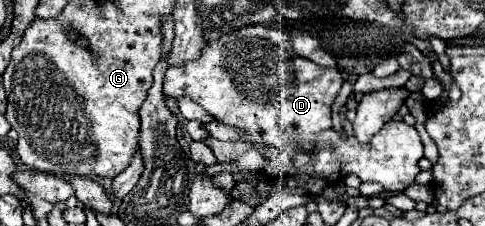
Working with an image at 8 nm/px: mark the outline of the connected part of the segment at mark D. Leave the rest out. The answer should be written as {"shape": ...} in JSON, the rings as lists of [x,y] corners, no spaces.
{"shape":[[[249,24],[205,44],[197,60],[183,66],[169,66],[163,78],[163,94],[173,100],[191,98],[201,108],[205,108],[217,122],[233,126],[245,136],[243,142],[251,142],[265,156],[267,164],[261,170],[267,180],[275,182],[277,188],[297,188],[305,194],[319,194],[327,186],[343,182],[347,174],[355,174],[361,182],[379,182],[387,192],[403,192],[413,184],[419,174],[417,162],[423,158],[423,144],[415,130],[399,120],[389,120],[367,144],[359,144],[353,136],[343,138],[331,124],[331,106],[341,90],[343,72],[339,68],[323,68],[311,60],[303,60],[291,48],[291,34],[283,26],[263,26]]]}

